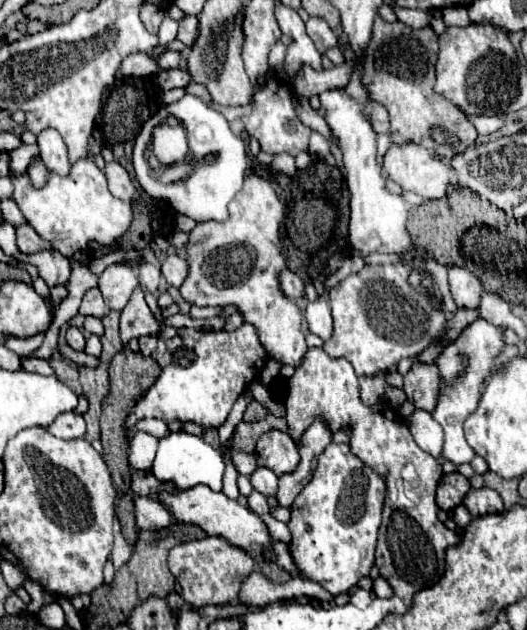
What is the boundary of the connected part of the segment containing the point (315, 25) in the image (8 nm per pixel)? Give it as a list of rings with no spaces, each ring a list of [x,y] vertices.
[[[311,17],[305,25],[307,25],[307,33],[309,33],[309,37],[313,39],[315,47],[317,47],[321,53],[323,53],[327,47],[337,45],[337,35],[335,35],[335,31],[327,25],[325,19]]]

